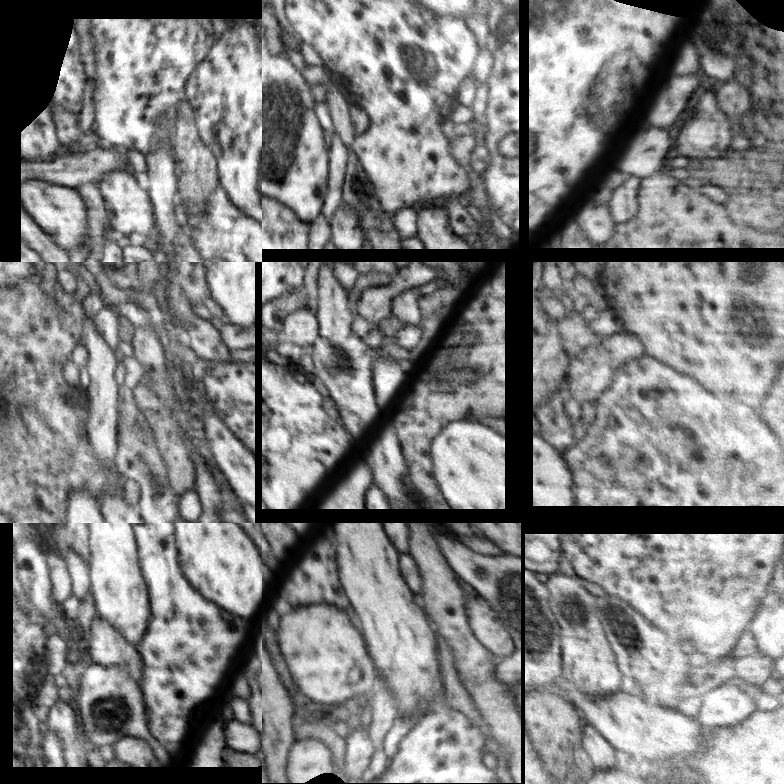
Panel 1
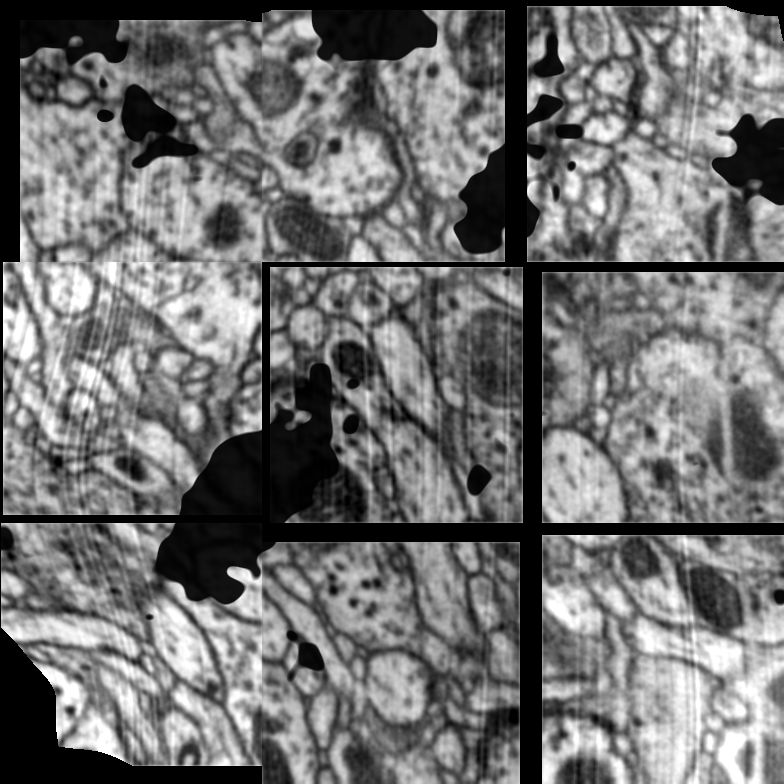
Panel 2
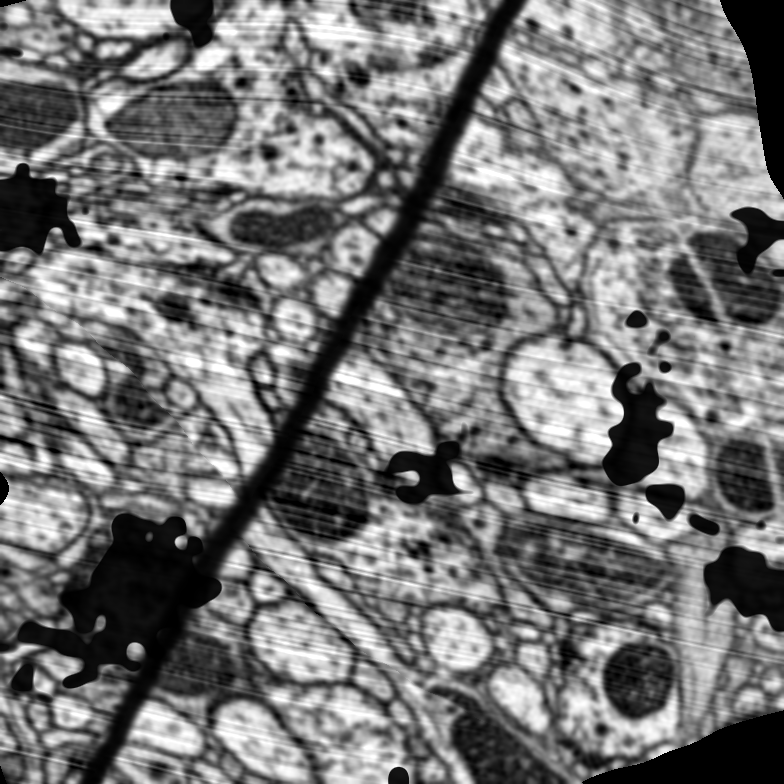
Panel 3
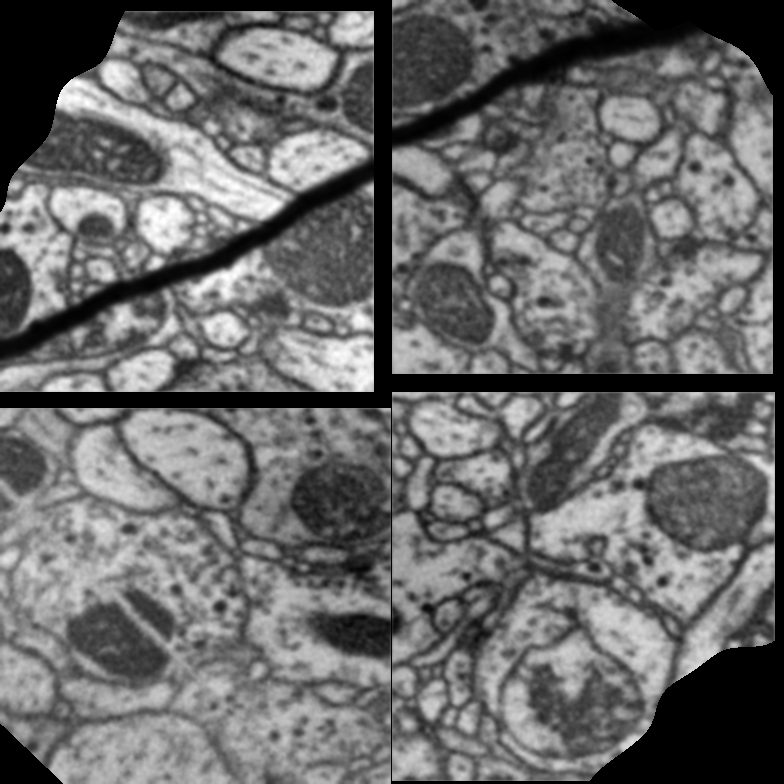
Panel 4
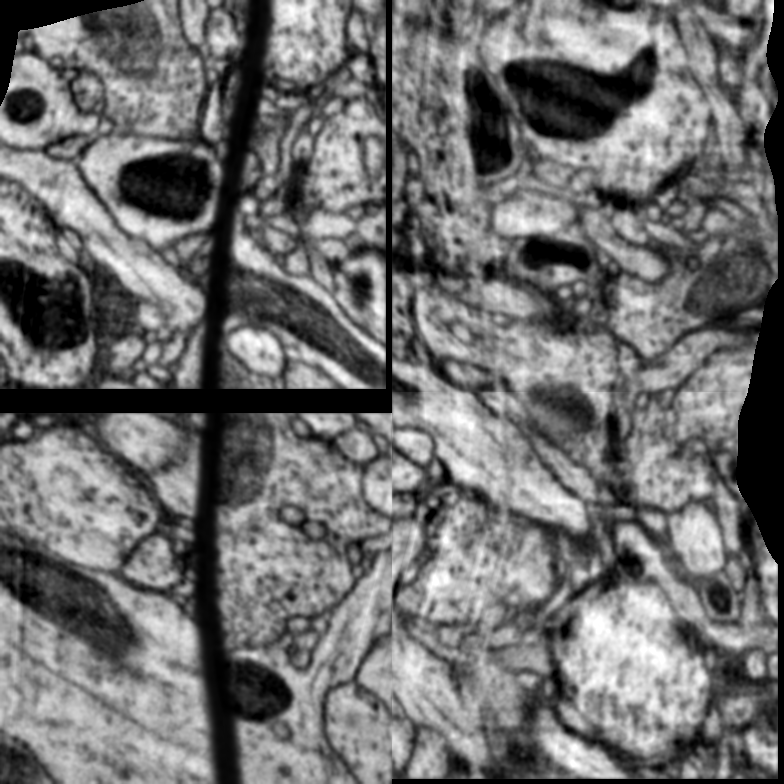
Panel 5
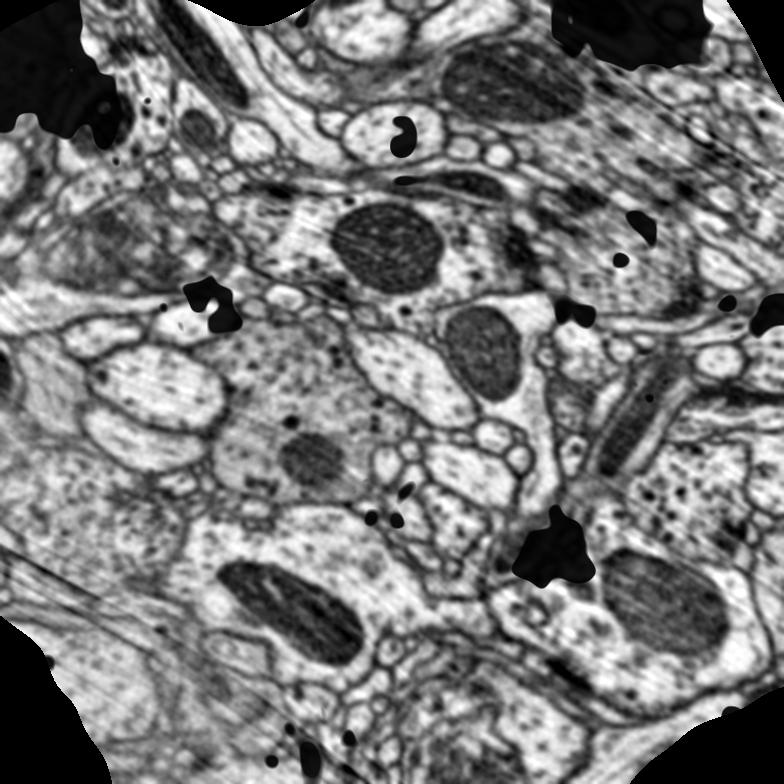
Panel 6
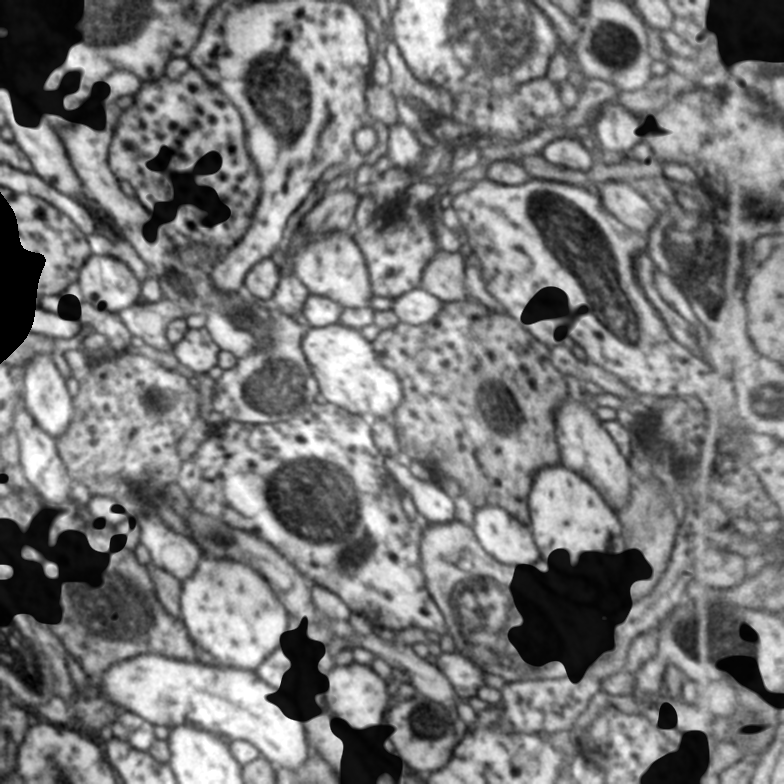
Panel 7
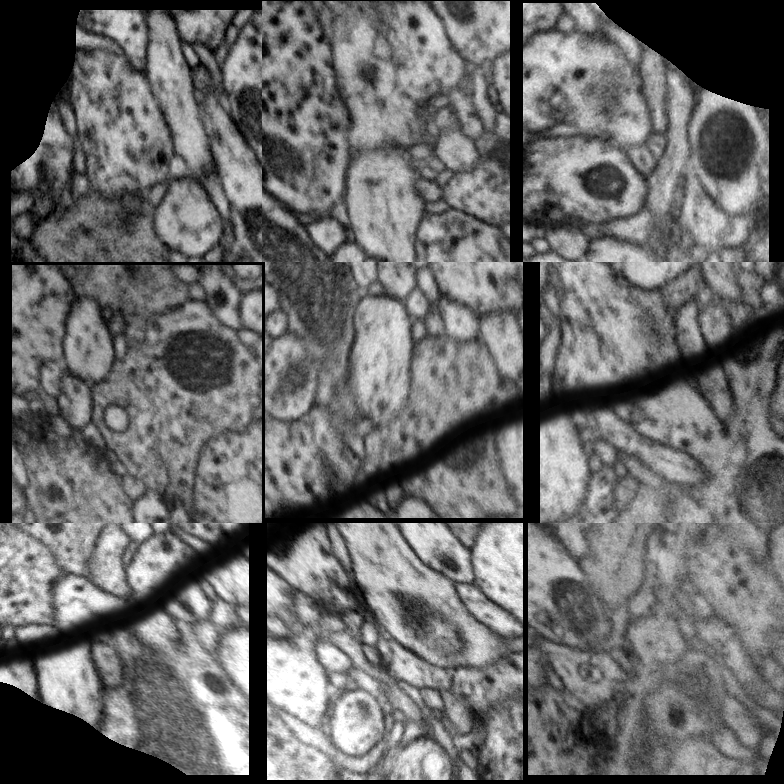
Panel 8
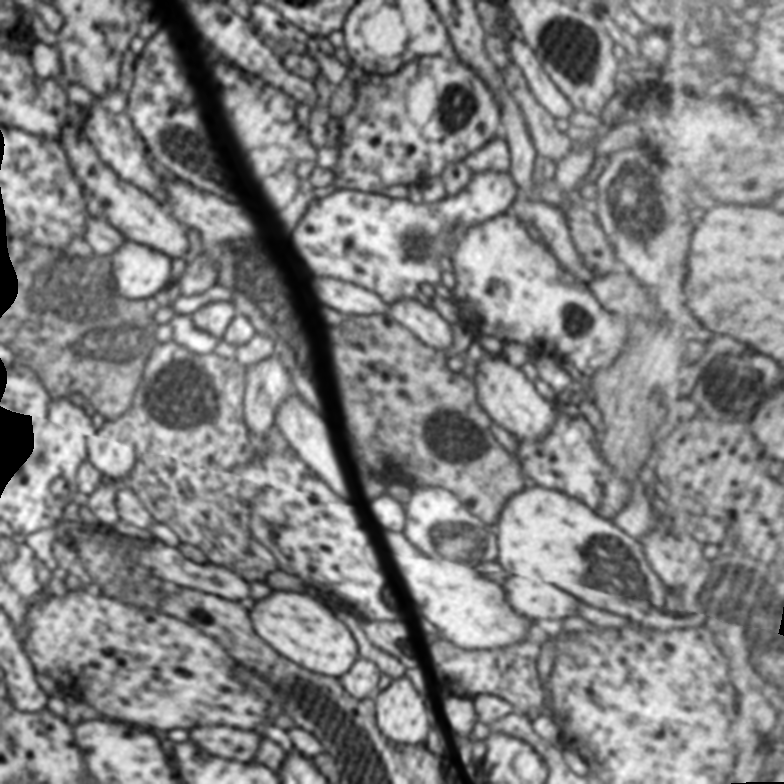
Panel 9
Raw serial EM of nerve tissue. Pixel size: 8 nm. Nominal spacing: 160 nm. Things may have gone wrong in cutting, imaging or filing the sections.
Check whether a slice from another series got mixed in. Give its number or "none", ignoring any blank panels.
5

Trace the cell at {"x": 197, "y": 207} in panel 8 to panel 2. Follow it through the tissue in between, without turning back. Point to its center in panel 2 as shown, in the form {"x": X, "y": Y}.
{"x": 69, "y": 287}

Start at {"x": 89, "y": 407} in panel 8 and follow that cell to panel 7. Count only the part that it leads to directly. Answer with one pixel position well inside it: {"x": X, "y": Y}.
{"x": 39, "y": 456}

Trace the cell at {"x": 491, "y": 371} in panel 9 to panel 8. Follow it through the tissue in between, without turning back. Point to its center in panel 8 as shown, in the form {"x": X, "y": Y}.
{"x": 547, "y": 453}

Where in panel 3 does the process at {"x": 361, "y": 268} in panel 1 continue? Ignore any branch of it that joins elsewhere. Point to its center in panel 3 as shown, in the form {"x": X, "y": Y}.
{"x": 257, "y": 226}

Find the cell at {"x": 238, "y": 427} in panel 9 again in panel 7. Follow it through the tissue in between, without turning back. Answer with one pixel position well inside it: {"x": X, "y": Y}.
{"x": 132, "y": 413}

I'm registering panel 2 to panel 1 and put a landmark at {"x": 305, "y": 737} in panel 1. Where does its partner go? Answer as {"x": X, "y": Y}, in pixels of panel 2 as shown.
{"x": 399, "y": 758}

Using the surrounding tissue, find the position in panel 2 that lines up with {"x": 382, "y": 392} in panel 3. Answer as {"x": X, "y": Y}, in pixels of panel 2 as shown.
{"x": 422, "y": 439}

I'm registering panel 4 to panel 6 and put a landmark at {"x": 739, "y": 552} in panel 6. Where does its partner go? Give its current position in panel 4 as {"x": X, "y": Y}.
{"x": 760, "y": 431}

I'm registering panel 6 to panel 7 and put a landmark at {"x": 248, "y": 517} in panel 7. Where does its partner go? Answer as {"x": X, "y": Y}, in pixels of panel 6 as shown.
{"x": 423, "y": 200}

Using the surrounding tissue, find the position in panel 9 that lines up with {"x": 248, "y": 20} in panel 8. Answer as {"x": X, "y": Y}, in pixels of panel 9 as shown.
{"x": 142, "y": 58}

